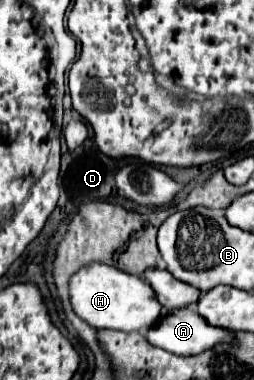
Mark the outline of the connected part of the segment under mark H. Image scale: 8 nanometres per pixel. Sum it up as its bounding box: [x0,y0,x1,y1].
[69,263,161,331]

